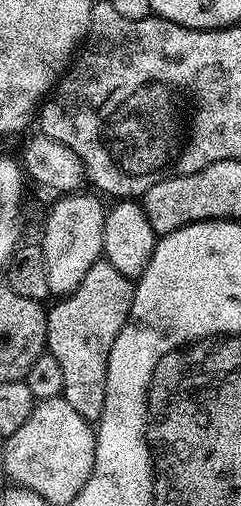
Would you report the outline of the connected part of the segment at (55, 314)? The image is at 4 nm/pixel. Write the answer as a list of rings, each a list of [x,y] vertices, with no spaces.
[[[101,261],[90,268],[86,277],[82,277],[82,281],[69,295],[57,298],[56,304],[52,308],[50,306],[47,308],[47,354],[55,357],[62,369],[63,399],[86,420],[99,421],[102,417],[102,409],[106,405],[106,373],[108,372],[110,349],[114,349],[114,337],[118,337],[122,325],[126,325],[135,292],[133,280],[118,273],[118,269],[114,269],[114,265],[110,265],[107,261]]]

